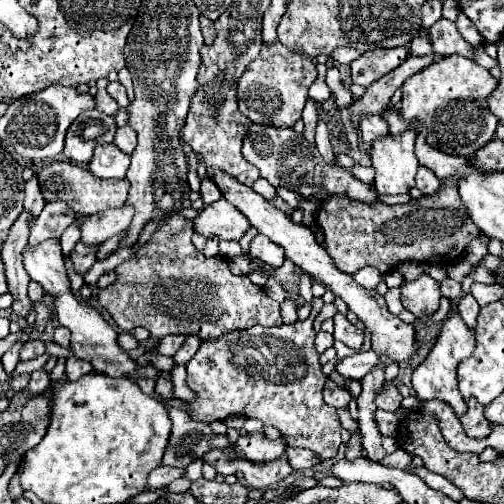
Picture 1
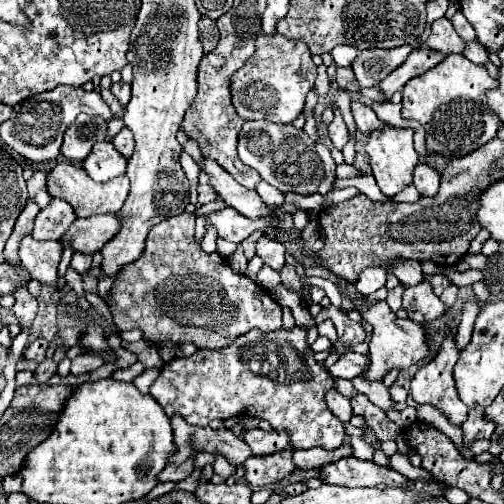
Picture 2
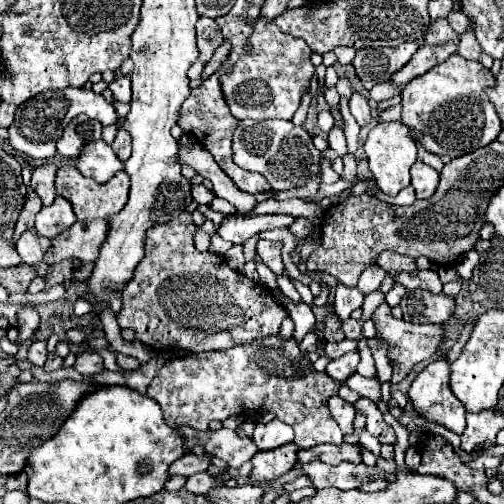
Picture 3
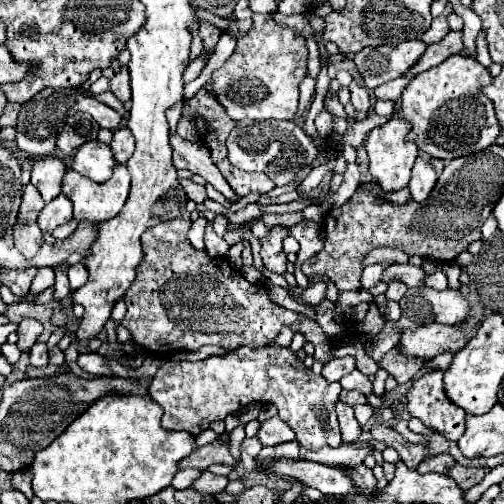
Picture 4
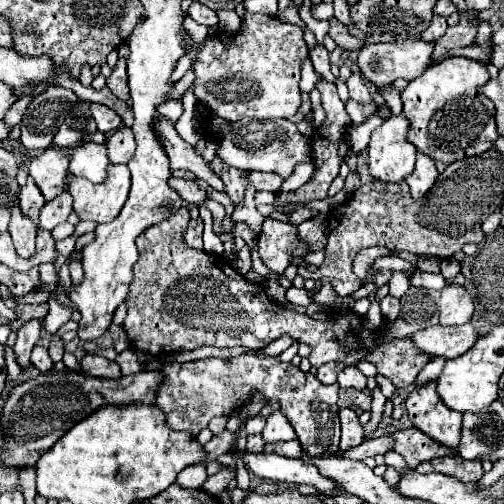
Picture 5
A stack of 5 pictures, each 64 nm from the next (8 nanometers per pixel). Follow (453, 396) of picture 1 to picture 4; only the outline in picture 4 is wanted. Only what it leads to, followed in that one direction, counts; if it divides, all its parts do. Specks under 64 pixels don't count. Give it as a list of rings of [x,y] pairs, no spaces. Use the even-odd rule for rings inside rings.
[[[432,370],[420,376],[406,394],[408,412],[430,430],[446,436],[452,442],[464,434],[464,416],[454,404],[448,404],[442,388],[442,372]]]

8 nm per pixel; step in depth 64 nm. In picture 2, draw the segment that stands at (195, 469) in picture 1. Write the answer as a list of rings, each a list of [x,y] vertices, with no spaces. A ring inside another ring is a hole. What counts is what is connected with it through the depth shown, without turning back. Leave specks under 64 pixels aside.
[[[198,452],[195,456],[196,470],[194,470],[191,475],[194,476],[194,478],[199,478],[201,476],[202,468],[209,463],[212,465],[214,460],[214,454]]]

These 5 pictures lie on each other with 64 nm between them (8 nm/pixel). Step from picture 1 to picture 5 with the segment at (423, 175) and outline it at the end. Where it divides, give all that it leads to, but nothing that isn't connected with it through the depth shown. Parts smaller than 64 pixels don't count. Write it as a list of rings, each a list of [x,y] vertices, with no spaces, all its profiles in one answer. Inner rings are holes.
[[[418,154],[418,160],[416,160],[416,168],[412,174],[406,176],[406,182],[410,186],[410,192],[412,192],[412,198],[422,198],[436,182],[438,178],[438,170],[432,162],[432,158],[424,156],[424,154]]]

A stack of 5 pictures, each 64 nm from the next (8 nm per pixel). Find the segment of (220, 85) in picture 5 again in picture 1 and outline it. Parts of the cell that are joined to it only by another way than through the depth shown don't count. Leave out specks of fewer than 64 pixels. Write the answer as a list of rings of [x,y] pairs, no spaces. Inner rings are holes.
[[[262,44],[260,56],[250,62],[238,80],[238,110],[252,122],[276,124],[276,126],[294,126],[300,120],[304,104],[308,100],[308,88],[316,80],[316,66],[304,52],[294,52],[280,44]]]

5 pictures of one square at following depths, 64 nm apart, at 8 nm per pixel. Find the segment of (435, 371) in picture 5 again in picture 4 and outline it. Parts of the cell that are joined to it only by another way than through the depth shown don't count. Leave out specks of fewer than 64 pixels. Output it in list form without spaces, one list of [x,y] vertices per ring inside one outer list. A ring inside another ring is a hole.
[[[444,352],[444,354],[440,354],[440,356],[436,356],[436,358],[432,358],[432,360],[428,362],[428,370],[444,370],[444,368],[448,368],[448,364],[452,362],[452,358],[454,358],[454,354]]]

